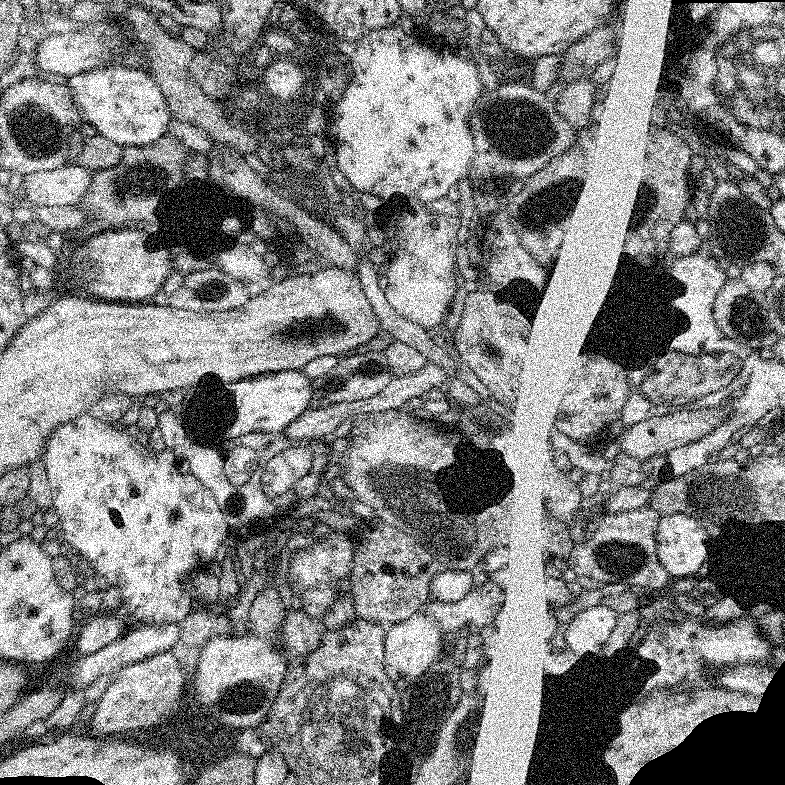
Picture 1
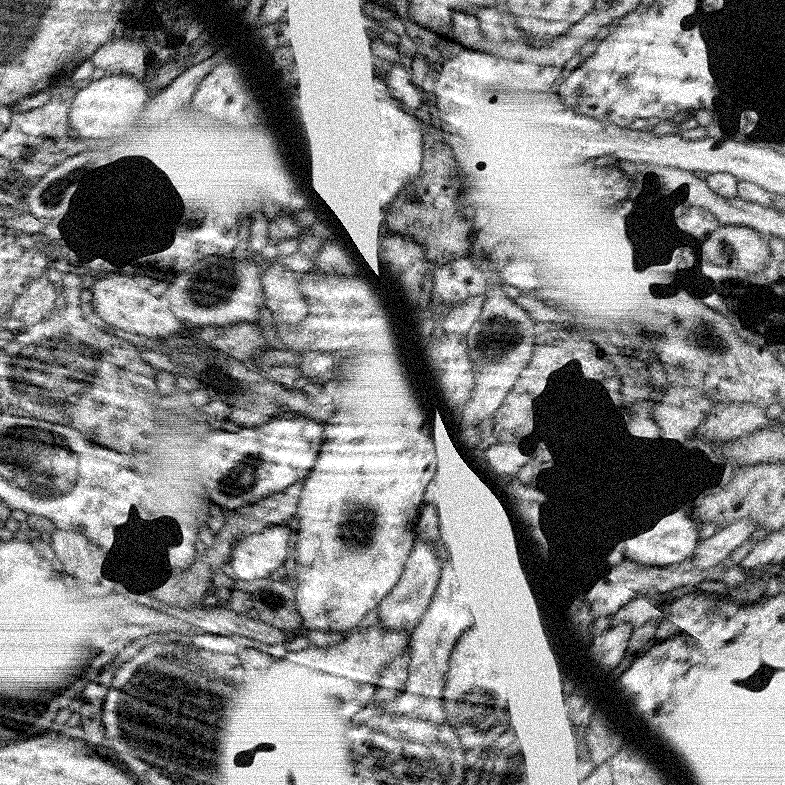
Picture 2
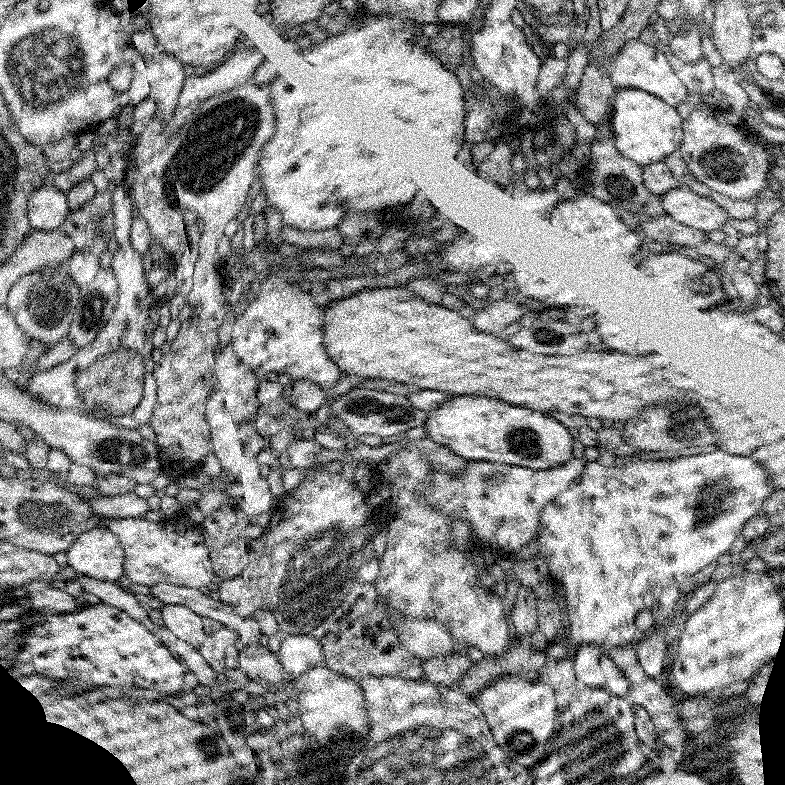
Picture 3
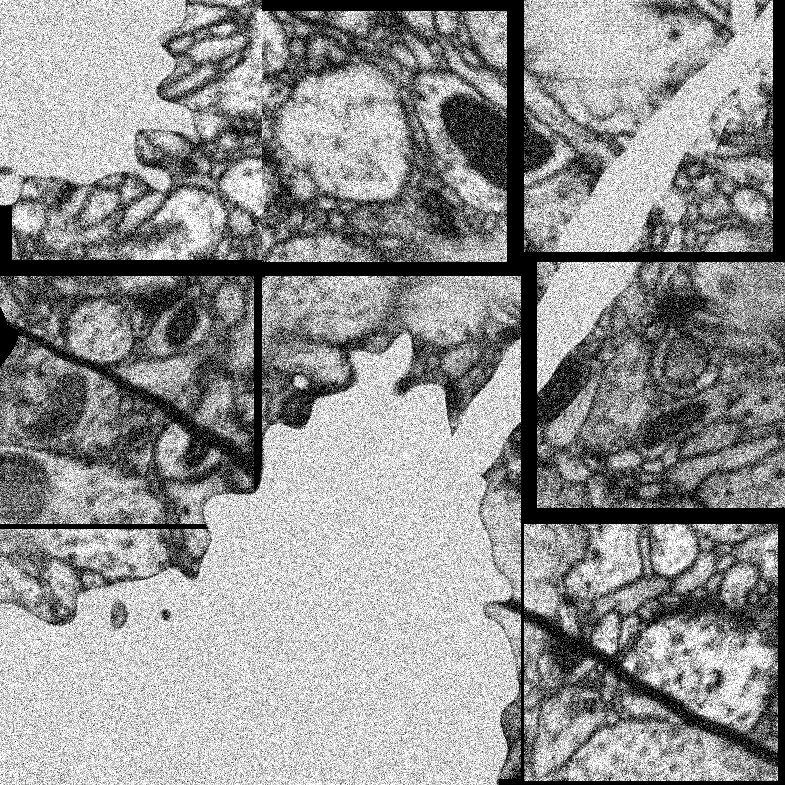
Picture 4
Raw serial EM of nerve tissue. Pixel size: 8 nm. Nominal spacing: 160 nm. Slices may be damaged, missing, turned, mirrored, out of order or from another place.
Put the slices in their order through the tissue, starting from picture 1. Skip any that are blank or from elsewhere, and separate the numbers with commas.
1, 3, 4, 2

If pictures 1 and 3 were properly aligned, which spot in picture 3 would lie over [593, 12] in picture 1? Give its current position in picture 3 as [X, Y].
[160, 33]

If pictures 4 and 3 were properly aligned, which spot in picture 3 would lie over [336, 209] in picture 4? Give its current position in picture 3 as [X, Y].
[346, 249]

